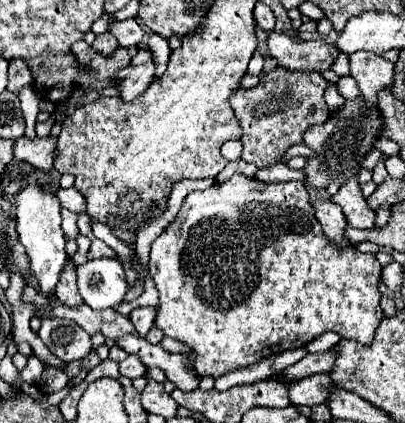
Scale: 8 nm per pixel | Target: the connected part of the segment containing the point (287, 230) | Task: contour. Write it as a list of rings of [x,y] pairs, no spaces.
[[[242,173],[232,175],[228,181],[218,183],[206,191],[192,191],[182,203],[180,213],[176,219],[166,227],[166,231],[152,243],[150,249],[150,261],[148,261],[150,277],[156,283],[158,295],[160,295],[160,305],[156,313],[154,325],[168,337],[174,337],[178,341],[188,343],[196,351],[196,373],[202,377],[220,377],[228,371],[248,367],[262,357],[276,355],[288,349],[298,349],[308,345],[312,339],[326,331],[334,331],[344,339],[354,339],[362,345],[372,343],[374,331],[384,319],[382,309],[380,309],[380,271],[382,265],[378,263],[376,255],[372,253],[360,253],[354,245],[346,245],[344,249],[336,247],[322,231],[320,223],[314,217],[314,207],[310,205],[310,197],[306,193],[304,183],[300,181],[286,181],[286,183],[262,183],[256,177],[244,177]]]

